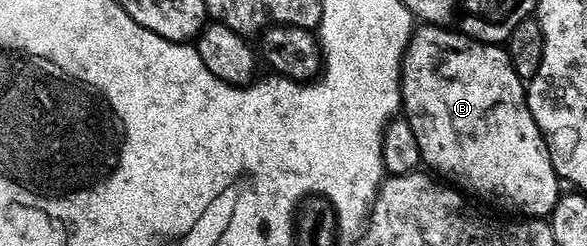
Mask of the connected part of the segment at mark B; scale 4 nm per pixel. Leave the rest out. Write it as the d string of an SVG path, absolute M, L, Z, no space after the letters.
M423 23L421 26L415 27L414 33L410 35L410 41L406 47L406 56L402 60L401 111L404 113L404 118L410 124L412 134L416 134L416 146L420 146L422 164L427 169L435 168L435 170L430 170L437 173L439 177L461 186L467 193L475 192L482 200L491 200L492 203L499 204L502 208L507 208L510 214L517 214L522 218L549 217L550 211L556 206L560 195L558 188L560 177L556 174L556 170L552 166L552 158L548 154L548 146L544 142L542 132L536 126L536 122L528 110L526 84L516 74L516 70L512 66L510 56L506 53L505 47L496 44L487 44L484 40L473 40L472 37L466 36L462 32L455 32L454 29L441 24Z

